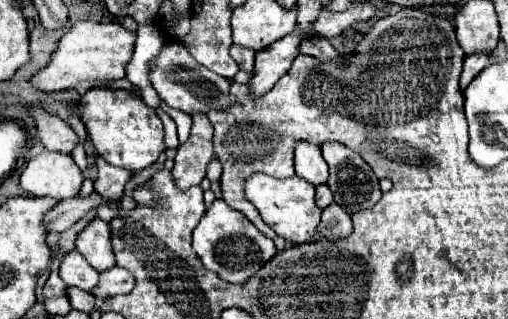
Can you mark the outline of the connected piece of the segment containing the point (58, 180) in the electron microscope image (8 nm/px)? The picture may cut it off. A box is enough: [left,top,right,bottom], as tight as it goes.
[20,151,84,201]

